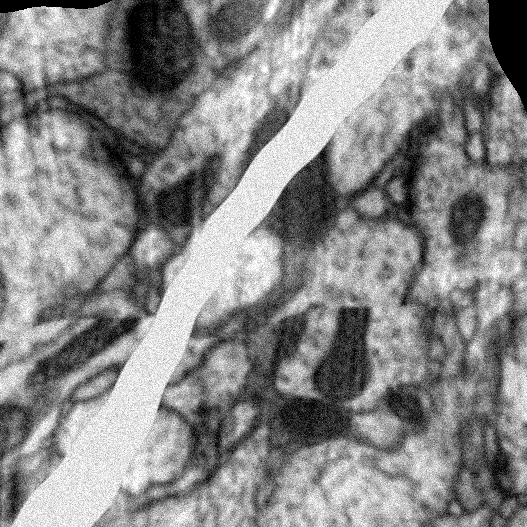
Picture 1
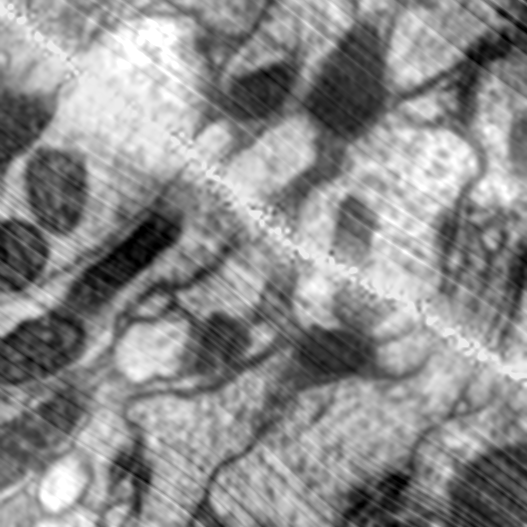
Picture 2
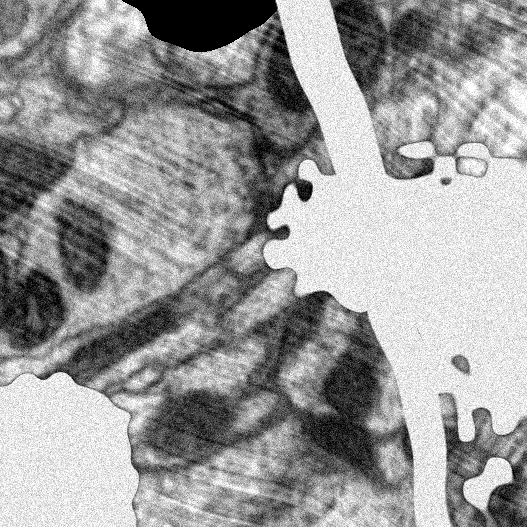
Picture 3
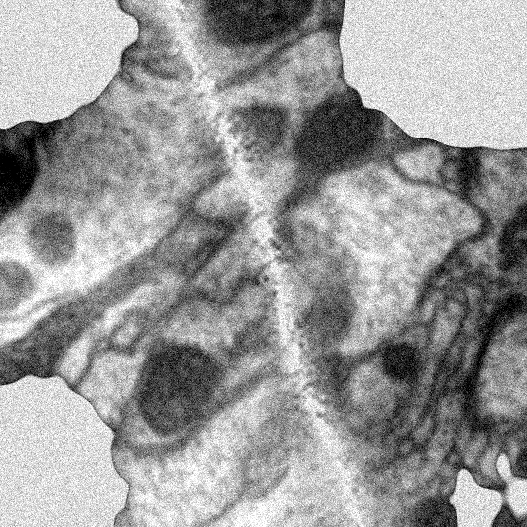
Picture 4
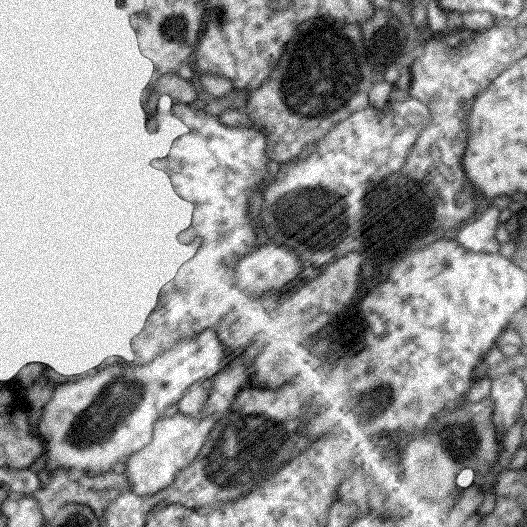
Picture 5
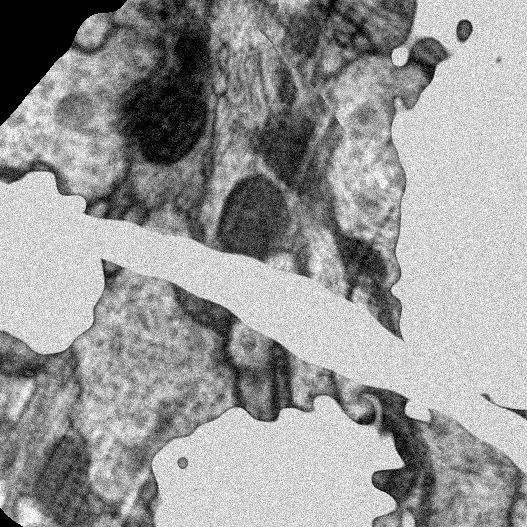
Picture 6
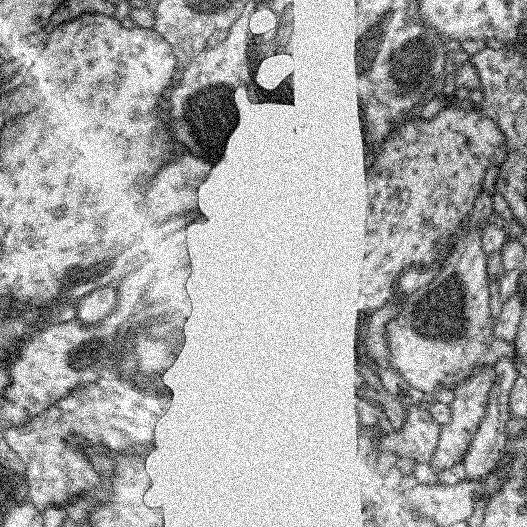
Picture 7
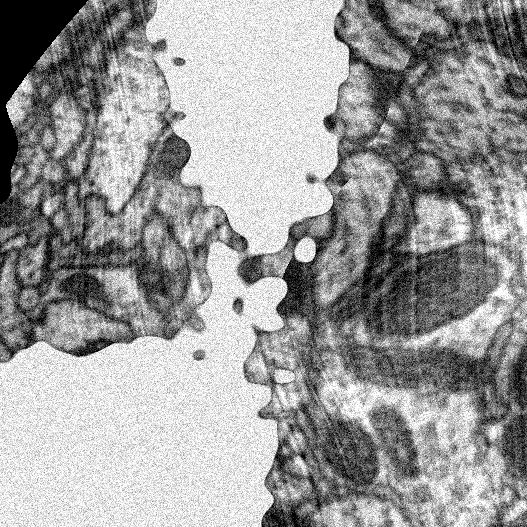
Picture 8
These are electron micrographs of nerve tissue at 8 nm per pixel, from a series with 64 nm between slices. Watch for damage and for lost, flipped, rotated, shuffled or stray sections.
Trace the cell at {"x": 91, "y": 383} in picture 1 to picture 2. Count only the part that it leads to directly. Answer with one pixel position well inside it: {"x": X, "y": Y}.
{"x": 154, "y": 304}

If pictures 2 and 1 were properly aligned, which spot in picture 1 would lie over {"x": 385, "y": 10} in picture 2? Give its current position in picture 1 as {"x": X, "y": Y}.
{"x": 292, "y": 82}

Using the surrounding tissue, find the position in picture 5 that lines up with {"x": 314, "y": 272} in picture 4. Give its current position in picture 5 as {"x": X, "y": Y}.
{"x": 374, "y": 355}

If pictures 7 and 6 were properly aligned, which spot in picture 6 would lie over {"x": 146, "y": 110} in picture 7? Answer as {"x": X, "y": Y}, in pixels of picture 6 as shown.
{"x": 180, "y": 324}

